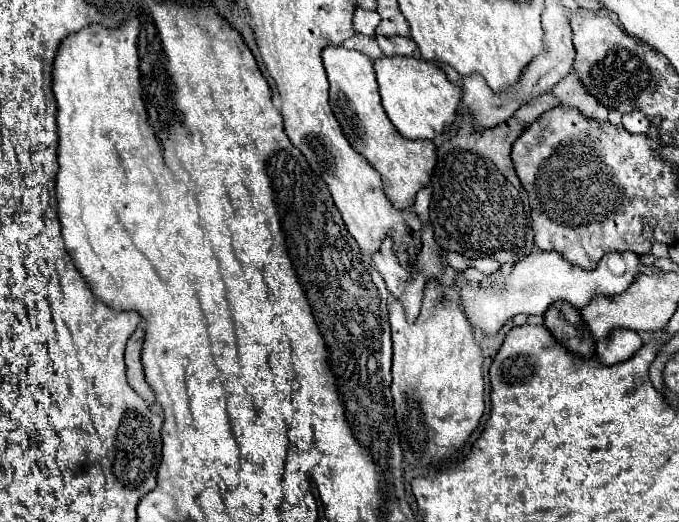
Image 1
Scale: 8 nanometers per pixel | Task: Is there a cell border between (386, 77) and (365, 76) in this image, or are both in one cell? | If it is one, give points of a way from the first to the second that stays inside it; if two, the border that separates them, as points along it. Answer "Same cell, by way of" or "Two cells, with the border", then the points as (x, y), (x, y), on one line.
Two cells, with the border (374, 60), (374, 70), (382, 104), (387, 117), (395, 126), (395, 129), (405, 139), (433, 140)

